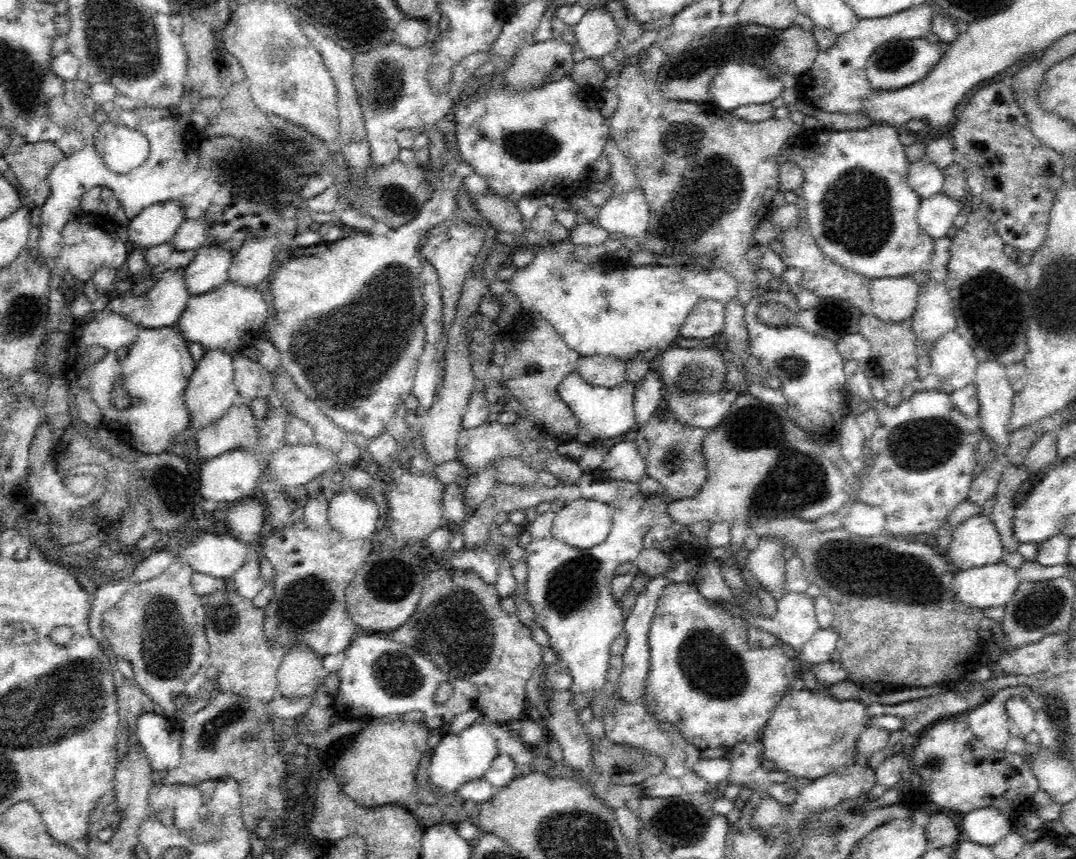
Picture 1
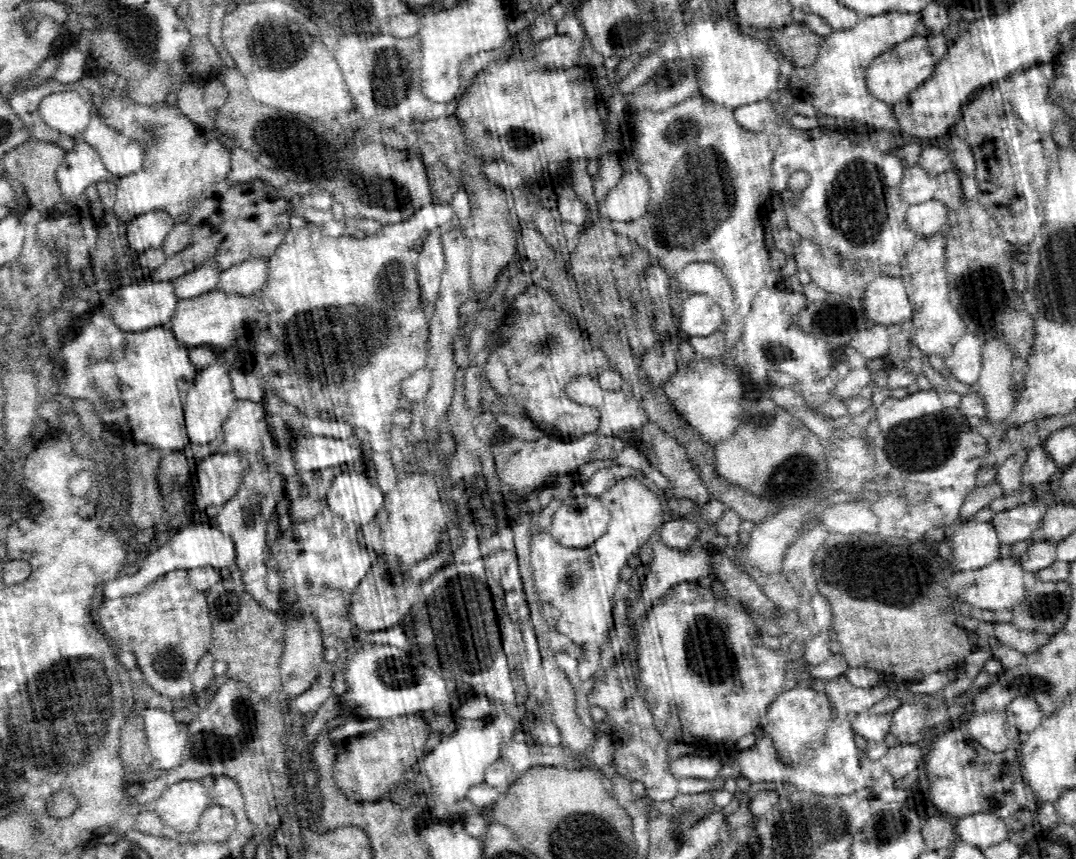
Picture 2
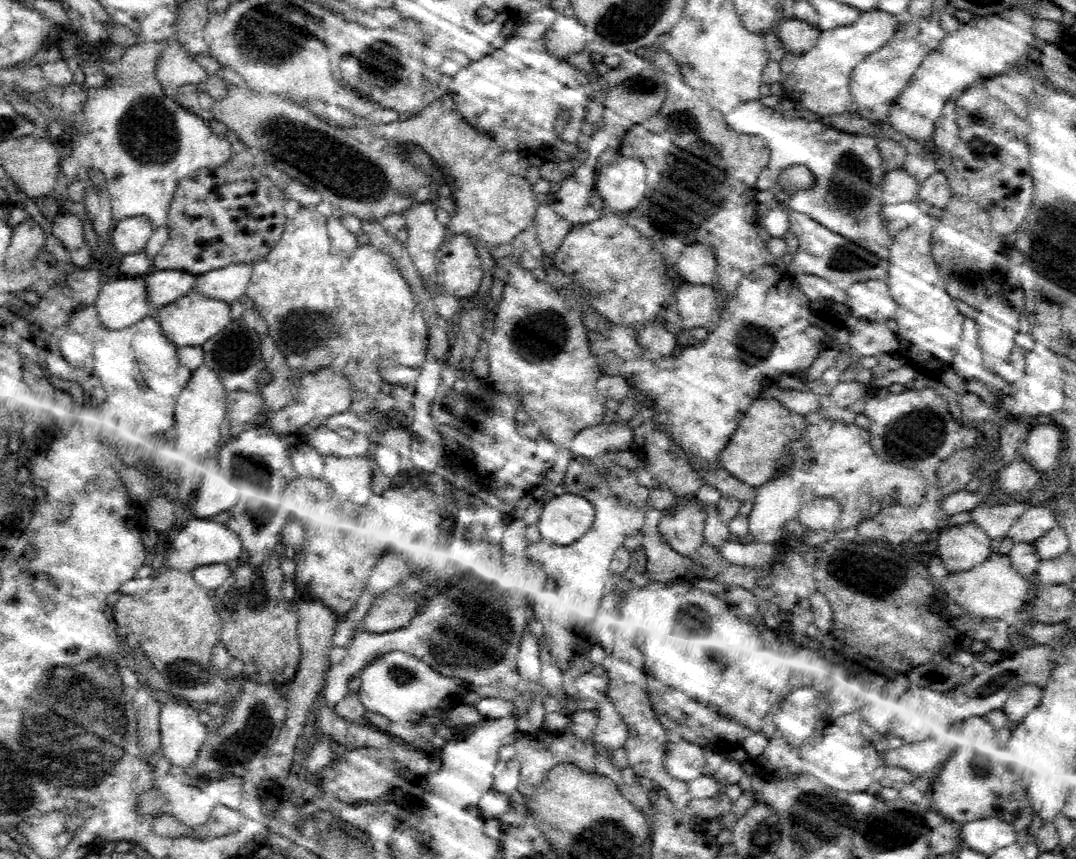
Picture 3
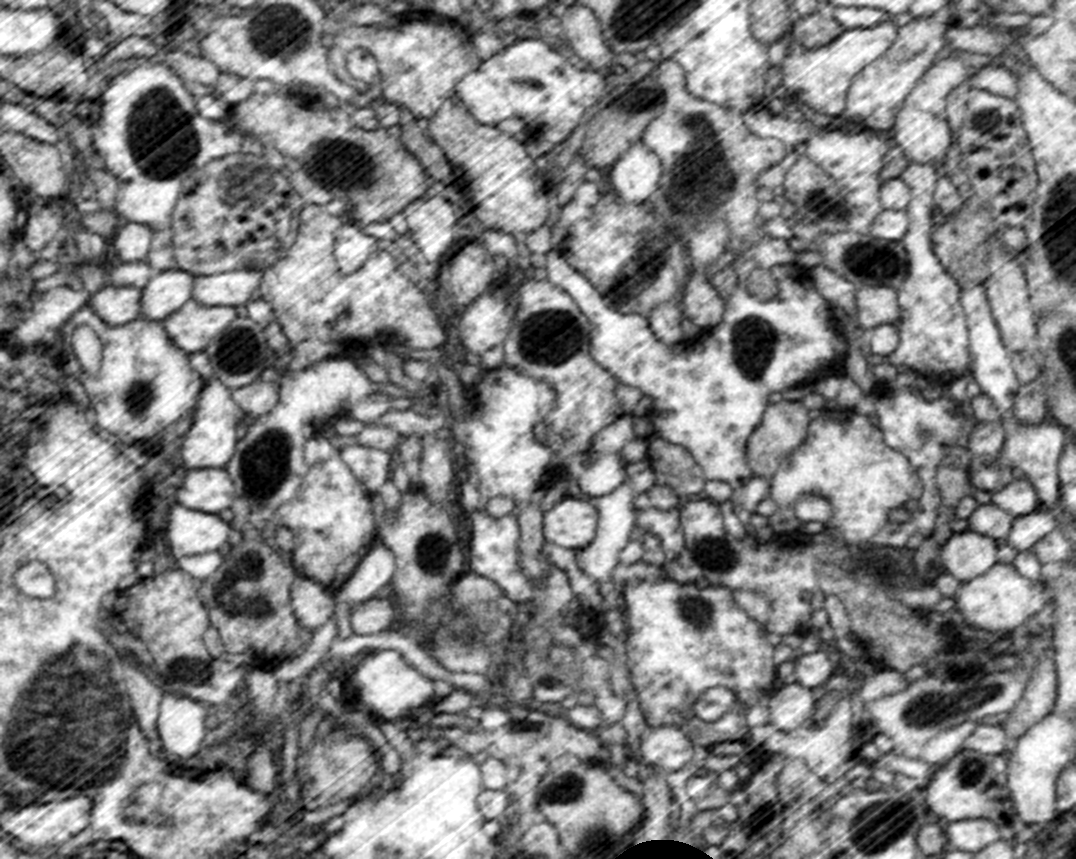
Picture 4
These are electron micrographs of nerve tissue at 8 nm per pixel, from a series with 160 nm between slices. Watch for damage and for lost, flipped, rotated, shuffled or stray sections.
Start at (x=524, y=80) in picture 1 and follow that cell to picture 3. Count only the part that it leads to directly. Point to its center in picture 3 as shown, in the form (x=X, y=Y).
(x=567, y=36)

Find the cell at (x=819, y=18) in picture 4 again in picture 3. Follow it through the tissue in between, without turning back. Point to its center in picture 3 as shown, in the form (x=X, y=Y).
(x=797, y=36)

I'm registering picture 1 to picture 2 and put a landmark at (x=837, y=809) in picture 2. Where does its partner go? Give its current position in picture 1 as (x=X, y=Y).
(x=837, y=809)

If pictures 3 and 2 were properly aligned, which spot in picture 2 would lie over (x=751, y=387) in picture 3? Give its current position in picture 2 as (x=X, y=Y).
(x=760, y=390)

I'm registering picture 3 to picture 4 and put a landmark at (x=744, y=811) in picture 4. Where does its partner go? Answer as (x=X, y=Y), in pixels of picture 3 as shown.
(x=753, y=814)

